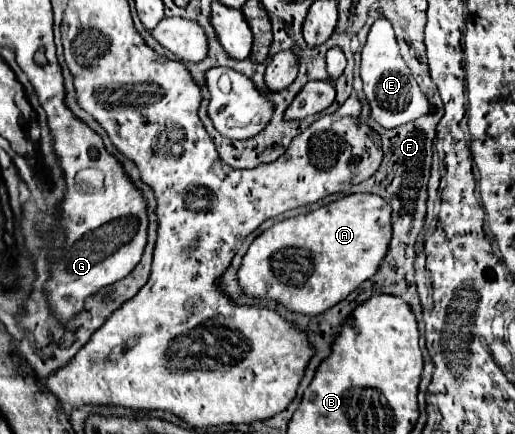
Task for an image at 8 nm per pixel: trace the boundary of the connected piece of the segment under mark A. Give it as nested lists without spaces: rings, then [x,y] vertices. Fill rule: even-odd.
[[[353,193],[331,201],[305,215],[295,215],[275,223],[263,231],[249,247],[239,269],[239,285],[247,295],[273,299],[287,309],[303,315],[319,315],[329,307],[343,301],[363,281],[371,279],[383,257],[387,255],[391,241],[391,205],[375,193]]]

